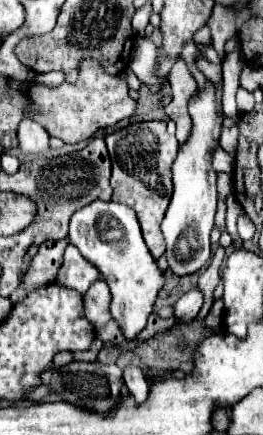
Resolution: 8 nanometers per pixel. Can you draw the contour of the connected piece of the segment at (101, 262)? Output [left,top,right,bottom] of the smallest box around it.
[67,202,165,340]

